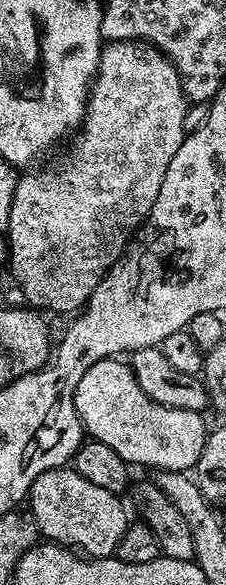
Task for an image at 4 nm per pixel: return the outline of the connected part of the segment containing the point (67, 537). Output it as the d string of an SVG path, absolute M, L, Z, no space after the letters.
M66 465L35 477L29 490L27 510L46 540L76 549L86 557L108 559L116 556L119 541L131 522L131 516L125 512L121 501L121 495L99 489L99 485L91 485L87 477Z

